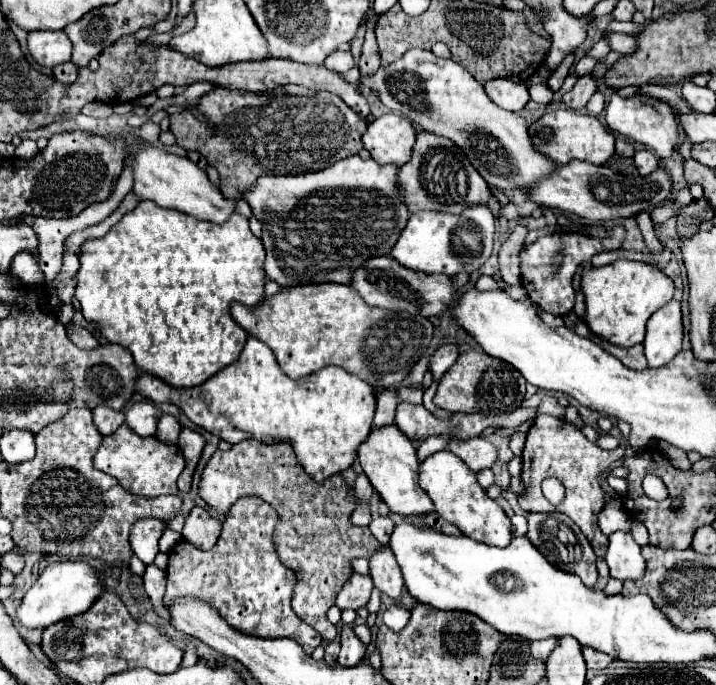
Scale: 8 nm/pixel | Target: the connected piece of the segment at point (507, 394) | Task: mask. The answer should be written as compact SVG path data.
M467 351L461 353L455 365L443 375L439 381L437 393L433 397L433 403L447 411L461 411L461 413L483 413L483 415L501 415L515 411L521 407L525 395L525 379L521 373L499 359L491 359L485 353Z

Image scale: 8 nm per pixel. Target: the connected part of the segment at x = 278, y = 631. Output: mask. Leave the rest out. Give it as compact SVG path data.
M247 495L229 509L223 533L213 549L201 551L181 539L169 551L165 605L171 605L181 595L195 595L211 603L231 627L265 639L295 639L305 653L311 655L313 649L319 647L321 637L291 609L291 595L297 577L279 561L273 547L271 537L277 521L279 517L271 505L259 497Z

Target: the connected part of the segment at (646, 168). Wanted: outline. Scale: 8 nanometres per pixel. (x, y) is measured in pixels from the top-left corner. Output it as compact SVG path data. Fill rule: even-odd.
M647 149L637 151L633 159L635 159L635 165L637 165L637 169L639 169L641 175L649 175L649 173L653 173L659 167L657 157L651 151L647 151Z

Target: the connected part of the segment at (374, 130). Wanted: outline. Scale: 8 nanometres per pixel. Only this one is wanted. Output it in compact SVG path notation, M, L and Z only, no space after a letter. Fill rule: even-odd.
M387 113L369 123L363 135L363 143L377 163L405 165L411 159L415 135L417 133L409 119Z

